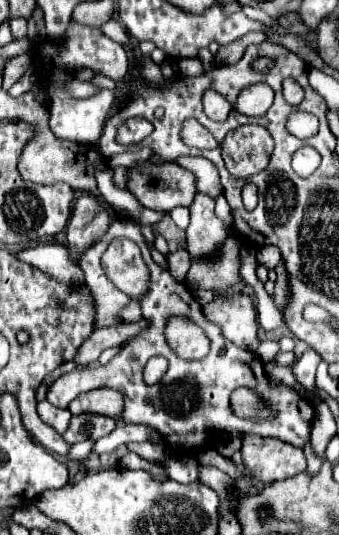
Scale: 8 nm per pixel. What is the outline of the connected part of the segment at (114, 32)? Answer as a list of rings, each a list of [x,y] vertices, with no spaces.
[[[112,20],[112,22],[106,22],[106,24],[102,24],[102,32],[108,36],[108,38],[112,38],[112,40],[116,40],[116,42],[120,42],[120,44],[124,44],[124,46],[128,46],[130,50],[134,48],[132,44],[130,44],[130,40],[128,40],[128,35],[122,26],[116,22],[116,20]]]

